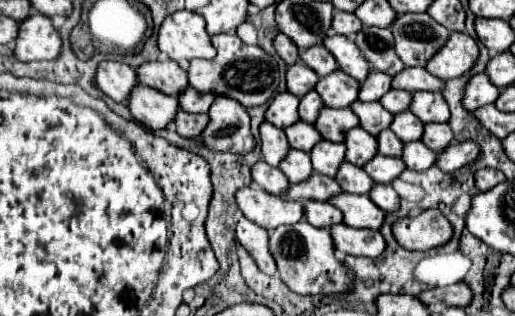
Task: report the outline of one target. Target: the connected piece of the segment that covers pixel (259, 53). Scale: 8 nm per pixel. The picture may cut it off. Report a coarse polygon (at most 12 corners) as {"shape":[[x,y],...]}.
{"shape":[[217,34],[213,60],[191,60],[189,84],[245,108],[267,104],[277,60],[237,34]]}

